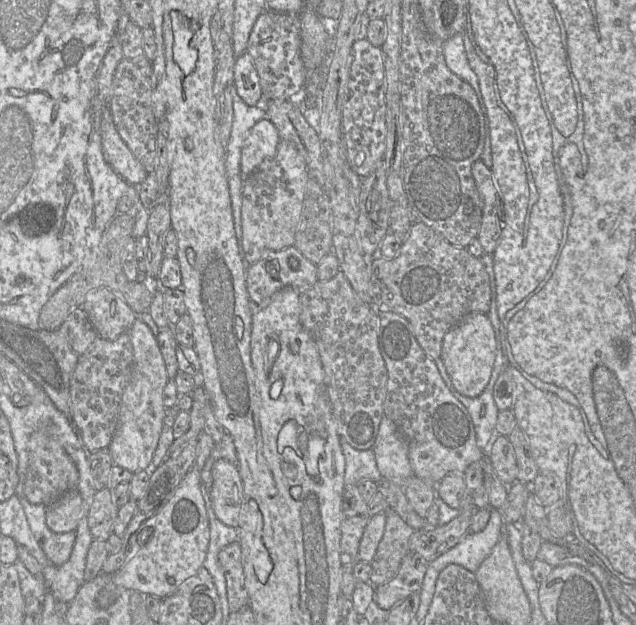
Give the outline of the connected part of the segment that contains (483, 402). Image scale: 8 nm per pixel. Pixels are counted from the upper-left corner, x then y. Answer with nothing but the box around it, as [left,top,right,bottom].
[434,347,504,451]

